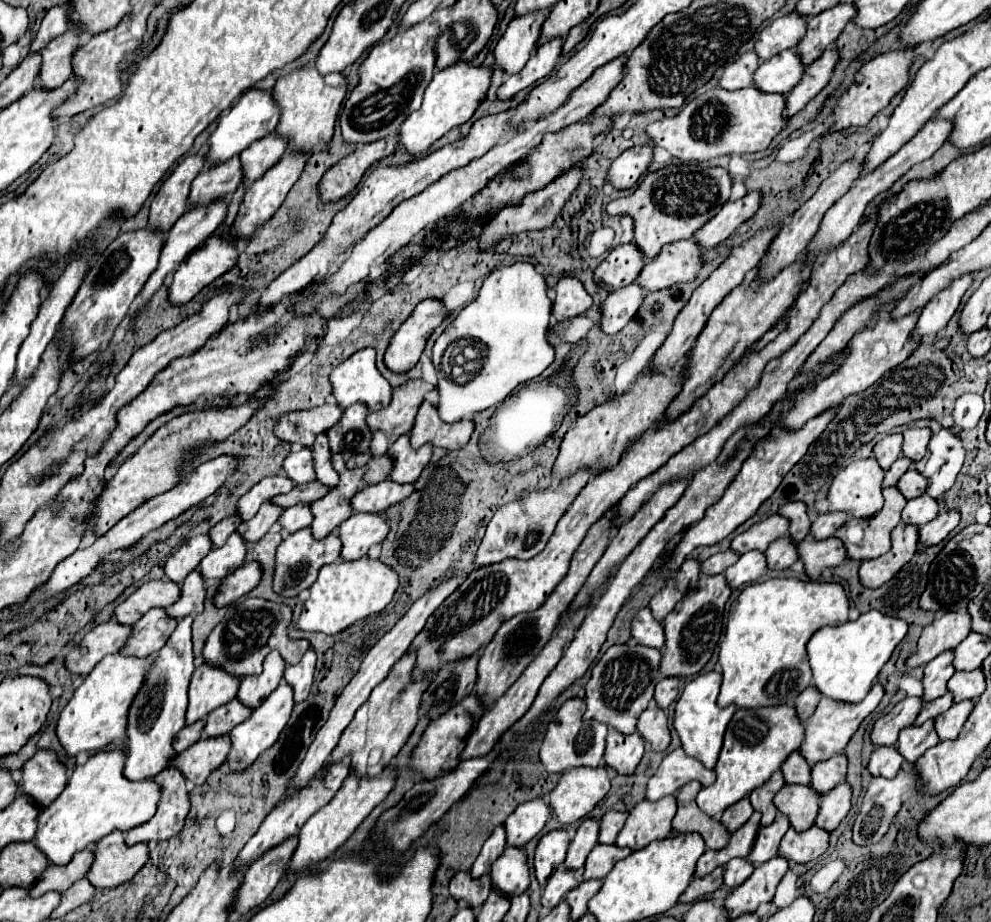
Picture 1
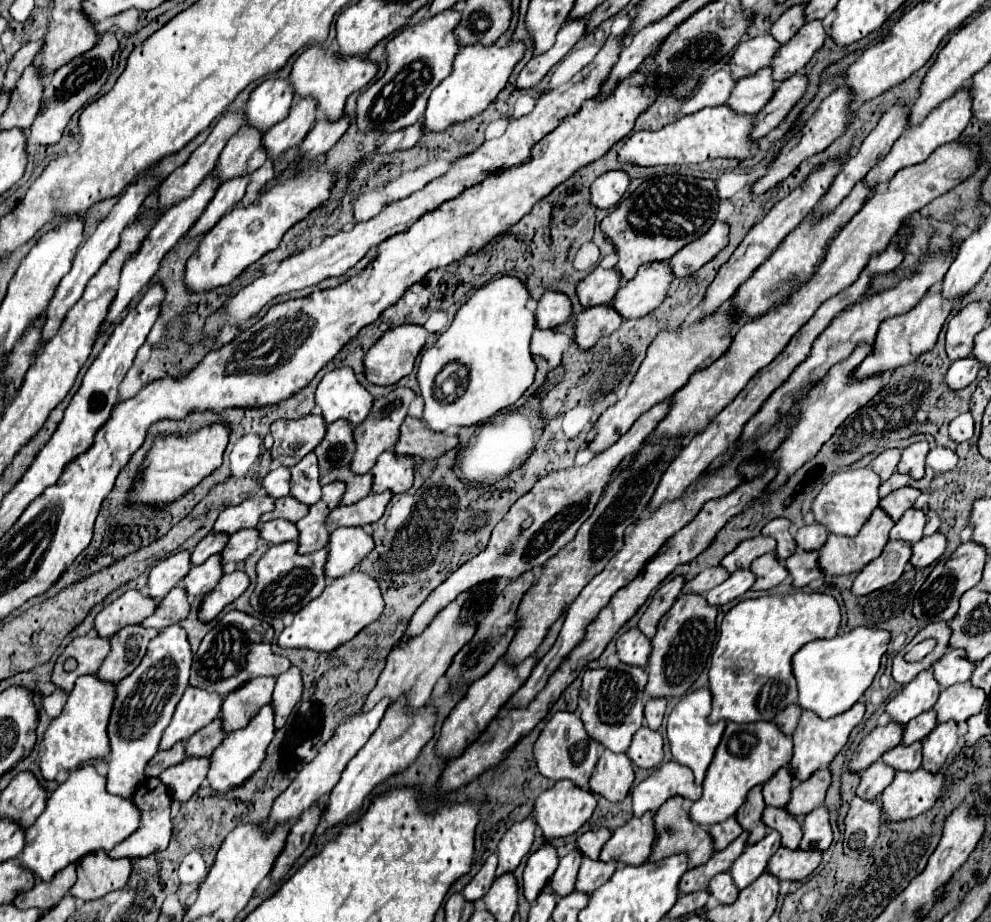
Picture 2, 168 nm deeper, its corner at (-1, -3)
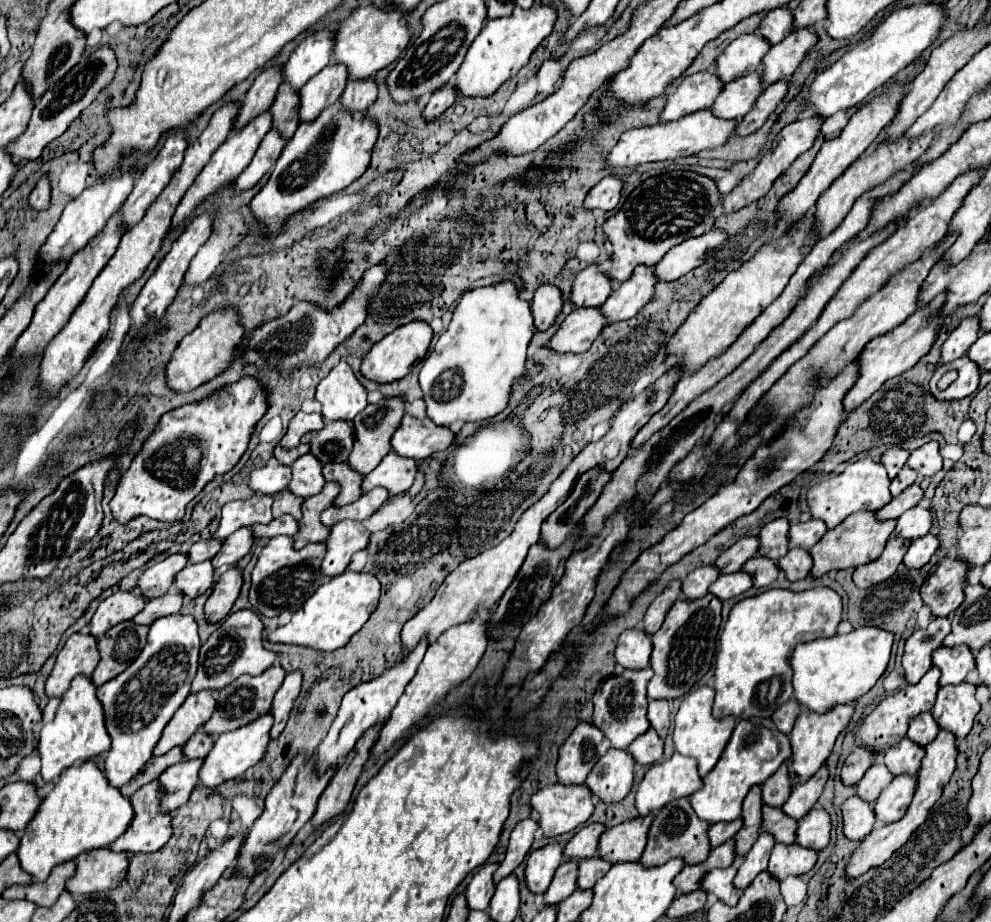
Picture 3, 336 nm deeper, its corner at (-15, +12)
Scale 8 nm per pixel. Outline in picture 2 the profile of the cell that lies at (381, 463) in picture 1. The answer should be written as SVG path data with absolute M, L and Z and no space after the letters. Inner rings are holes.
M348 466L346 468L334 468L330 472L330 478L332 480L342 480L342 482L348 484L348 490L346 490L346 494L342 498L342 504L354 504L360 498L368 496L370 490L372 490L372 482L374 482L374 478L370 476L370 472L366 472L366 474L354 474L354 472L350 472Z

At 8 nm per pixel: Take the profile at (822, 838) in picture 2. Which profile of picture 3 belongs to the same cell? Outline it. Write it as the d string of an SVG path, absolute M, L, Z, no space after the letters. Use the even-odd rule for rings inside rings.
M814 807L806 817L798 821L796 843L808 849L824 849L830 841L830 815L822 807Z

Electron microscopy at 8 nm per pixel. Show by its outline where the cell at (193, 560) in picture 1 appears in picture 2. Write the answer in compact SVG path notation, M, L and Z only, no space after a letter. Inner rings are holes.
M188 550L176 552L174 556L160 560L150 570L148 594L156 600L162 600L162 596L166 596L166 592L170 592L170 588L178 586L178 582L184 580L184 576L190 572L190 568L192 568L192 560L190 560Z

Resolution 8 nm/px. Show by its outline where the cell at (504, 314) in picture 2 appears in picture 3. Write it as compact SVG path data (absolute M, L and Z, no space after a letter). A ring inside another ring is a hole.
M510 281L464 293L448 329L418 375L426 417L448 427L454 421L482 421L498 415L508 405L514 379L524 371L528 341L536 331L532 321L530 303L518 297L518 289ZM456 373L460 373L460 389L456 389Z

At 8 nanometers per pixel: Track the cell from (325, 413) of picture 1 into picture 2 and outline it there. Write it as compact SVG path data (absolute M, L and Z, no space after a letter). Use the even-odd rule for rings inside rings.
M308 414L300 420L280 418L272 422L270 434L274 436L272 458L294 466L322 442L322 436L326 436L326 422L320 414Z

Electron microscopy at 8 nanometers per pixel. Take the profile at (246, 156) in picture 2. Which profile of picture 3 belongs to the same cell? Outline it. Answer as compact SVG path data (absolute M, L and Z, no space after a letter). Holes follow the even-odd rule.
M282 83L278 89L278 97L270 107L270 113L274 117L274 127L280 131L284 139L290 139L300 125L298 109L300 109L300 93L296 93L292 85Z

